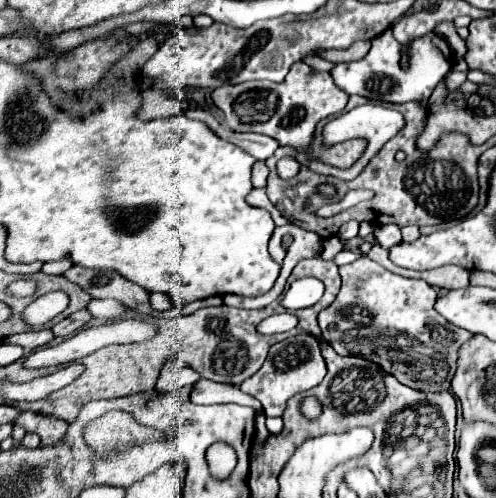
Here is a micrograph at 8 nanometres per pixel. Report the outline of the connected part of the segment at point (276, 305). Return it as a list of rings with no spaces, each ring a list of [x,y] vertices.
[[[281,297],[261,310],[213,306],[173,320],[149,318],[149,324],[157,328],[157,336],[153,336],[153,340],[133,346],[105,346],[79,360],[85,364],[85,372],[71,386],[65,386],[53,394],[53,398],[59,398],[59,418],[71,424],[81,406],[91,400],[111,400],[153,390],[163,362],[173,354],[181,354],[181,358],[203,378],[213,382],[229,382],[229,376],[237,376],[237,384],[241,384],[243,370],[259,370],[261,362],[265,362],[265,356],[268,356],[269,348],[279,341],[279,335],[263,335],[255,330],[263,318],[277,312],[286,312],[281,306]]]

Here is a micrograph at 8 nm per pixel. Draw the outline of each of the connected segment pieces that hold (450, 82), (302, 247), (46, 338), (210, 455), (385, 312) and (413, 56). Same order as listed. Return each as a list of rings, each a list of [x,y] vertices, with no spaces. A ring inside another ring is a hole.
[[[452,71],[447,77],[446,87],[450,92],[455,91],[466,80],[467,80],[466,72]]]
[[[287,226],[287,232],[293,234],[293,244],[287,250],[281,272],[293,270],[293,262],[297,262],[297,260],[315,258],[321,254],[321,236],[319,234],[303,230],[299,226]]]
[[[33,330],[33,332],[23,332],[23,334],[13,334],[7,340],[11,344],[17,344],[17,346],[33,350],[33,348],[49,344],[53,340],[53,332],[51,330]]]
[[[213,444],[207,452],[207,462],[215,478],[227,478],[237,464],[237,454],[227,444]]]
[[[373,246],[367,256],[359,258],[353,264],[341,266],[339,270],[343,278],[341,292],[337,294],[335,302],[319,314],[323,340],[329,342],[337,354],[353,356],[353,352],[365,352],[365,348],[373,348],[373,344],[365,344],[365,340],[377,340],[377,336],[385,336],[385,332],[401,332],[401,336],[409,336],[409,340],[425,344],[425,348],[429,348],[433,356],[441,356],[441,360],[445,360],[445,368],[449,368],[449,372],[455,372],[457,352],[461,344],[473,338],[473,334],[449,322],[445,326],[445,318],[439,316],[437,310],[433,308],[437,302],[437,292],[427,282],[423,282],[425,278],[413,280],[413,270],[395,266],[389,260],[389,250]],[[379,264],[385,266],[387,270],[381,268]]]
[[[387,30],[381,36],[373,38],[373,46],[365,58],[355,60],[355,62],[337,64],[331,70],[331,76],[335,84],[347,94],[359,94],[371,100],[385,100],[385,102],[395,102],[395,104],[405,104],[413,100],[427,102],[435,86],[451,70],[453,52],[441,36],[431,32],[417,40],[411,40],[407,48],[407,56],[409,56],[409,66],[401,68],[401,44],[393,38],[391,30]]]

